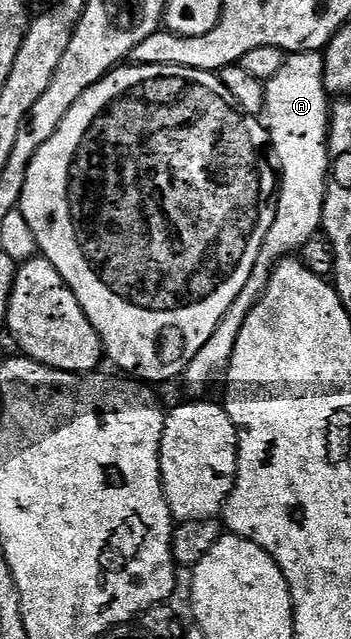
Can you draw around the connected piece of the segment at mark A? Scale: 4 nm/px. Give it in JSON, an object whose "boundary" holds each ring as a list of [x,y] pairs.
{"boundary":[[[294,51],[286,54],[283,69],[275,73],[265,84],[265,109],[264,114],[269,115],[267,126],[269,128],[269,141],[272,154],[275,156],[276,166],[279,168],[279,190],[277,192],[277,212],[275,221],[263,241],[263,249],[259,249],[259,257],[255,261],[255,269],[251,269],[251,277],[247,277],[247,285],[239,289],[239,297],[223,313],[223,321],[215,325],[215,333],[207,340],[207,345],[191,357],[191,365],[187,365],[183,376],[183,384],[190,391],[190,396],[197,397],[201,390],[220,376],[226,370],[233,356],[235,341],[239,341],[239,329],[243,329],[243,321],[251,313],[251,309],[259,301],[259,297],[267,289],[269,278],[273,275],[273,269],[282,259],[297,253],[297,250],[312,237],[322,230],[321,218],[323,217],[323,205],[325,204],[325,189],[329,185],[329,172],[331,160],[329,157],[329,116],[331,114],[331,96],[325,90],[325,61],[322,52],[319,51]]]}

